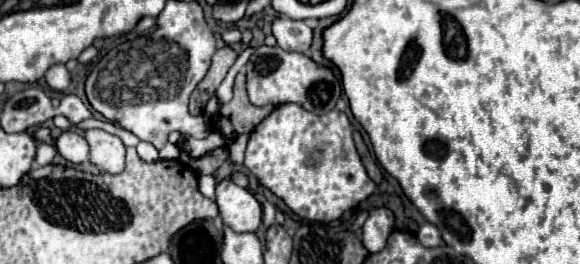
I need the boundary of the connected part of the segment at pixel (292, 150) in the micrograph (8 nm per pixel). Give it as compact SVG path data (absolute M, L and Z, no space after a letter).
M295 103L277 105L271 115L251 131L245 167L265 189L283 199L295 215L315 223L339 219L375 191L355 151L351 123L347 115L339 111L317 117Z

